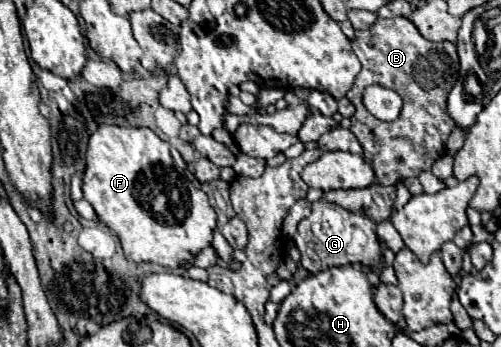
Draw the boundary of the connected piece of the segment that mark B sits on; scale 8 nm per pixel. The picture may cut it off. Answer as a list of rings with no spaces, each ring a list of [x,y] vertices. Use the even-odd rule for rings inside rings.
[[[377,18],[377,22],[371,28],[357,30],[355,38],[351,42],[353,42],[353,52],[357,54],[363,68],[355,78],[355,86],[347,92],[347,98],[355,106],[355,114],[351,118],[351,128],[349,130],[359,140],[359,144],[363,148],[363,156],[371,162],[379,184],[395,186],[401,178],[419,176],[421,172],[431,170],[431,164],[445,154],[445,140],[451,134],[451,130],[455,128],[455,122],[445,112],[447,94],[451,92],[451,88],[453,88],[453,84],[457,82],[457,76],[459,76],[459,56],[457,56],[455,44],[453,42],[439,42],[437,44],[437,42],[425,40],[409,18],[391,18],[391,20]],[[371,84],[391,88],[403,98],[401,116],[397,120],[381,122],[363,106],[363,90]]]

